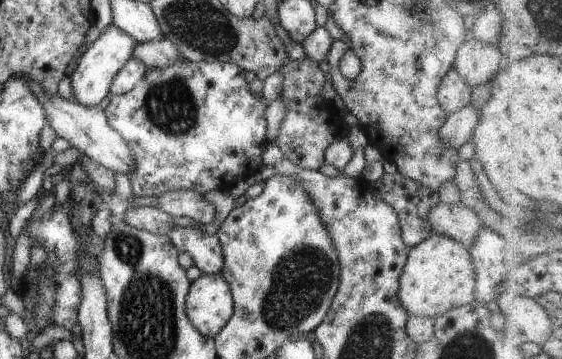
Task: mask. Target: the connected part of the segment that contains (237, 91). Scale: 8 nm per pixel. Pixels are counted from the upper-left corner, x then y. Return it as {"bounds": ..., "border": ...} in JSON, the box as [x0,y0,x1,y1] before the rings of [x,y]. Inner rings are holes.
{"bounds":[104,58,269,196],"border":[[[182,58],[170,67],[151,67],[147,69],[143,78],[141,78],[130,91],[111,98],[109,105],[104,111],[106,112],[110,127],[123,136],[133,153],[135,164],[129,176],[135,196],[160,196],[167,191],[176,191],[179,189],[189,189],[204,195],[206,192],[209,192],[209,190],[225,190],[229,188],[233,182],[253,175],[263,166],[261,163],[261,154],[263,154],[263,151],[267,148],[265,108],[269,105],[269,101],[263,96],[255,96],[255,94],[251,93],[249,83],[247,83],[244,77],[245,73],[246,72],[243,71],[240,66],[233,63],[223,61],[213,63],[195,62]]]}

